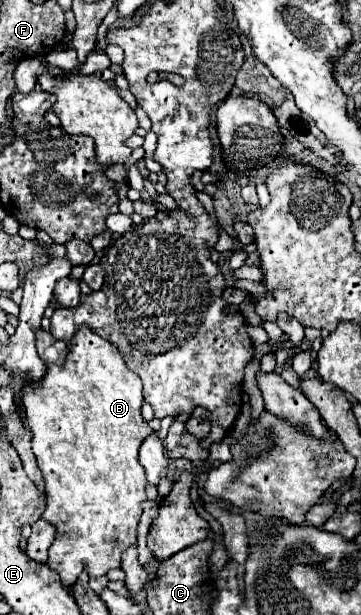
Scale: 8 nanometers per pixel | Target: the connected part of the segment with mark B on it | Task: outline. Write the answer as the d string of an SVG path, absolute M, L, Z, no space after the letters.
M79 326L71 350L63 366L47 366L45 378L37 386L23 388L25 422L33 432L31 450L45 478L47 506L43 520L55 524L55 540L49 548L47 566L55 570L67 590L73 588L77 576L85 570L89 578L105 576L113 568L121 568L123 552L137 542L137 524L145 498L145 472L137 452L143 440L153 432L141 416L141 380L131 372L117 348L91 332L89 326Z

